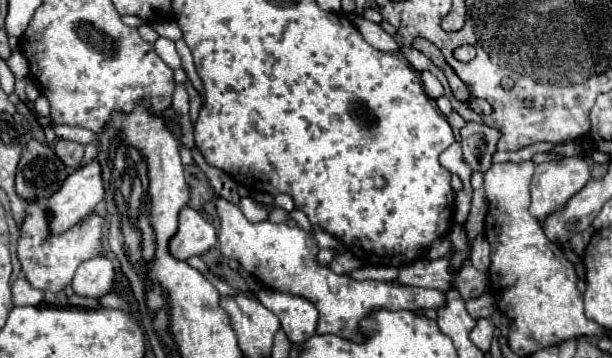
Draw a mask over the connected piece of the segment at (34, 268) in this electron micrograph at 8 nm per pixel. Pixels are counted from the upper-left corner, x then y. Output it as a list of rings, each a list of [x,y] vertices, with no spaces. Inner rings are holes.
[[[30,203],[28,207],[28,215],[22,223],[20,229],[20,239],[18,239],[18,259],[22,263],[22,271],[26,275],[26,279],[30,281],[30,285],[34,285],[36,289],[42,291],[52,291],[58,293],[62,291],[66,285],[70,285],[72,277],[74,277],[74,269],[86,261],[86,257],[94,257],[94,255],[104,255],[102,251],[102,227],[104,227],[104,217],[92,213],[90,217],[82,219],[80,225],[76,225],[74,229],[68,229],[66,233],[54,237],[48,233],[48,219],[42,207],[38,207],[38,203]]]

